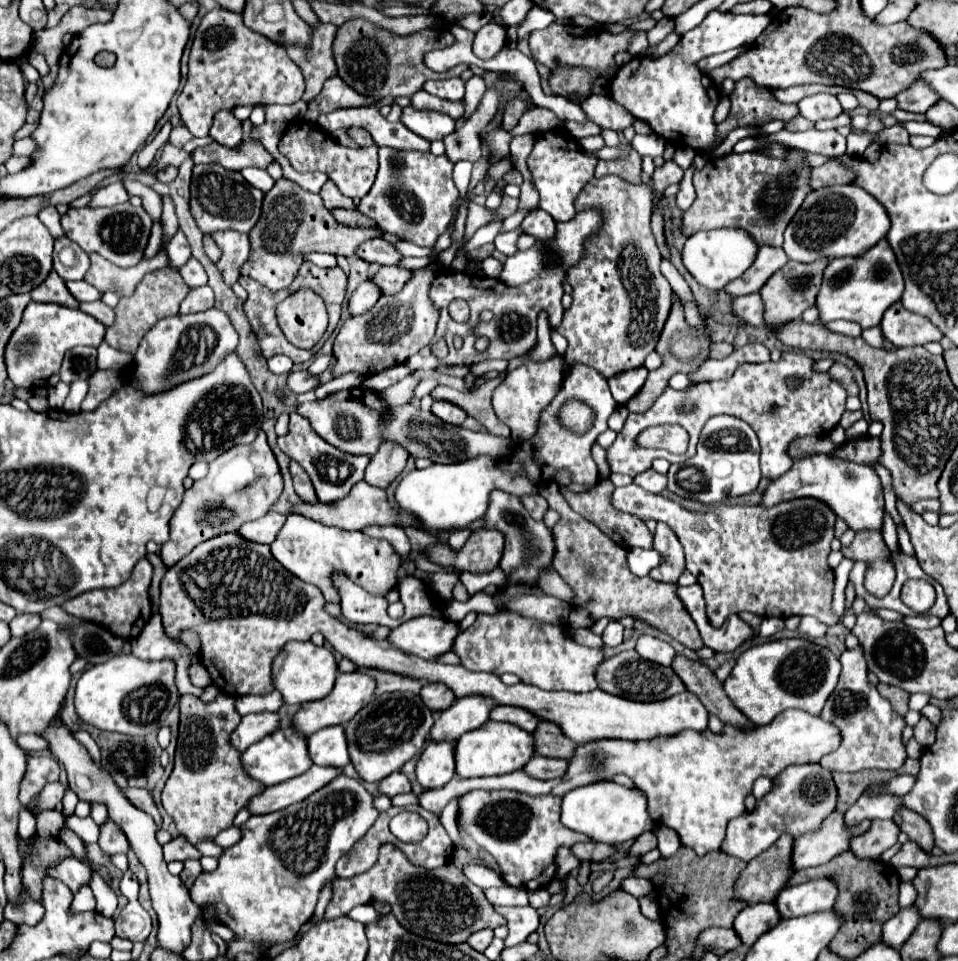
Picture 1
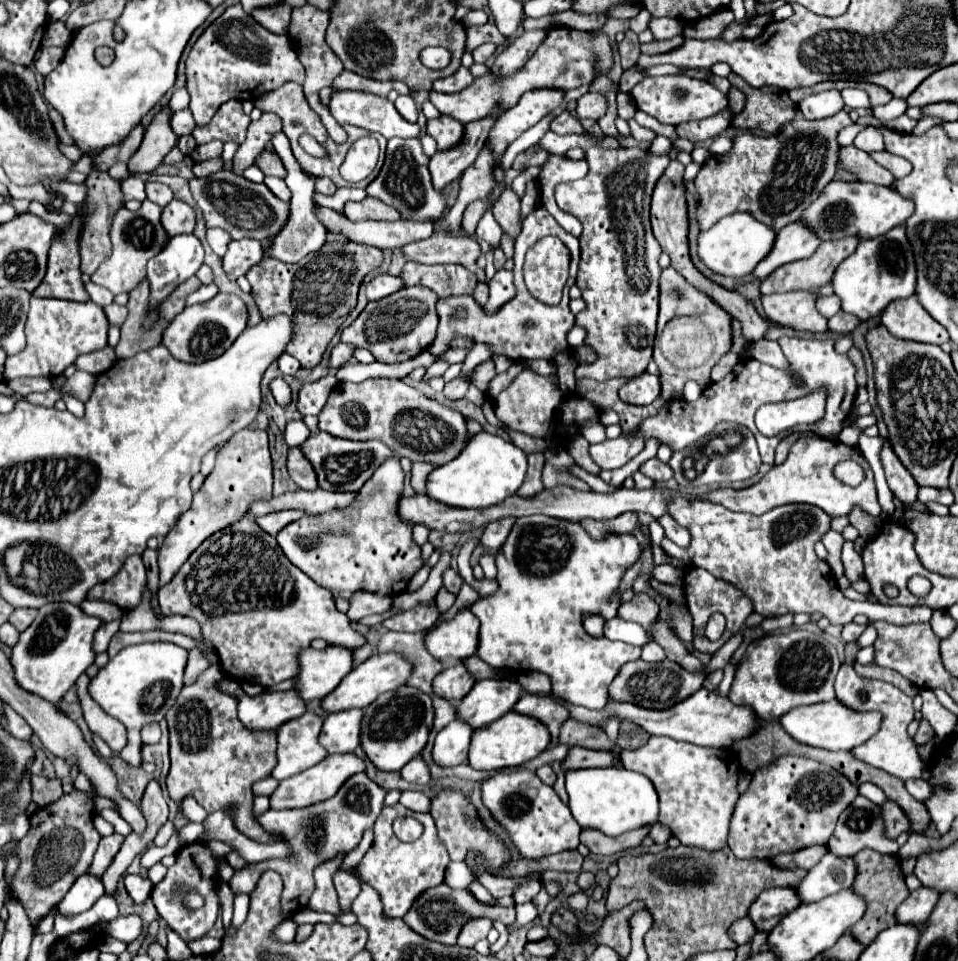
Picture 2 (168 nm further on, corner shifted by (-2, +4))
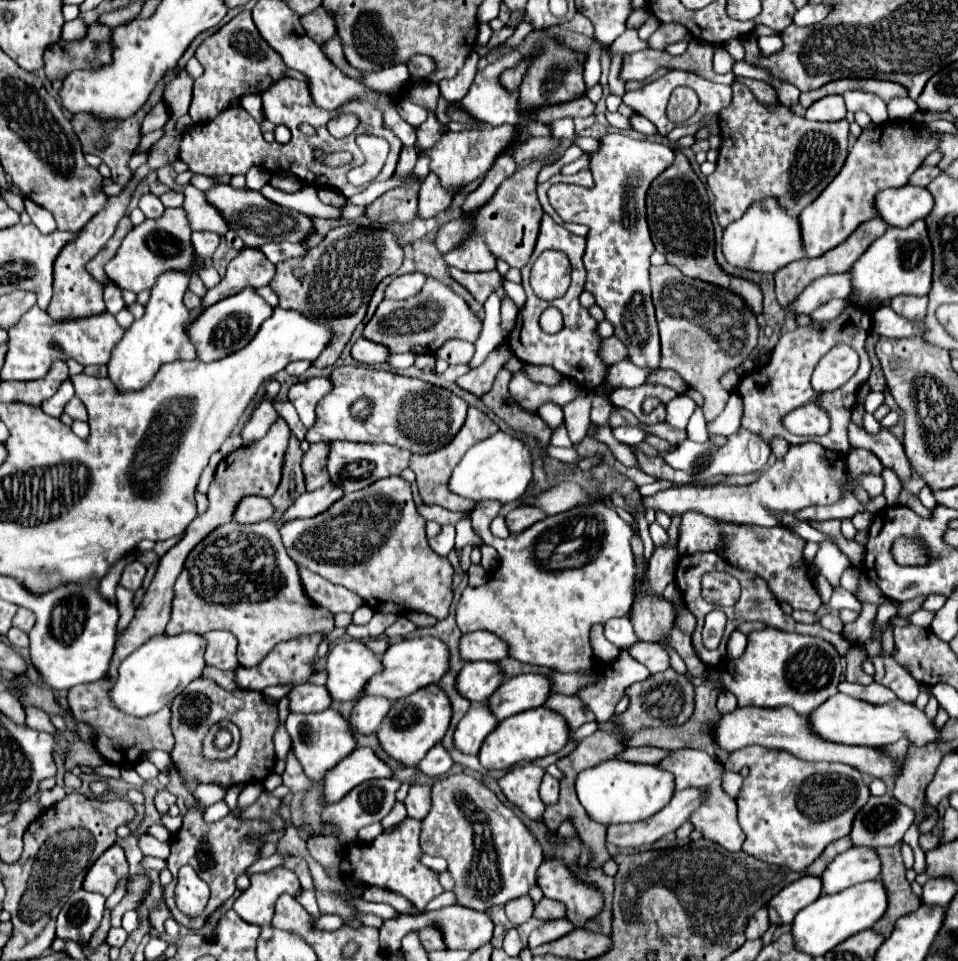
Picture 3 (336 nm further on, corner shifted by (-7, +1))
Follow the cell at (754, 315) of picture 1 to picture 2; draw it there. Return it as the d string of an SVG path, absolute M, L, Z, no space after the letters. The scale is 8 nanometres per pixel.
M827 284L827 288L821 288L815 296L811 296L809 292L787 292L787 294L761 296L761 304L763 304L767 318L777 324L785 324L795 330L823 334L827 332L827 318L823 318L817 312L815 300L827 294L833 294L831 284Z

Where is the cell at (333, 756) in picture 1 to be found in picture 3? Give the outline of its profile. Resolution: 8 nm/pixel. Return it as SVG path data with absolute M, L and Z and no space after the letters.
M366 695L364 699L360 699L354 705L352 715L348 719L352 723L352 731L356 731L356 735L376 733L380 723L388 715L392 703L394 703L392 699L378 697L378 695Z

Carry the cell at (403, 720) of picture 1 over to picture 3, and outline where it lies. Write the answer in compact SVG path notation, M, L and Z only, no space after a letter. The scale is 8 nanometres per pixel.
M428 685L420 691L416 691L412 697L404 697L404 699L394 701L392 711L388 713L388 717L380 725L378 739L388 755L402 761L404 765L416 767L420 763L420 759L424 759L424 755L436 743L442 741L444 733L448 731L450 719L452 719L452 705L450 705L448 695L444 693L442 687Z

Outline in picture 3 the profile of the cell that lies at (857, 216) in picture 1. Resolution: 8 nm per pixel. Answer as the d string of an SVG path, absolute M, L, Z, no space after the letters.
M904 185L898 189L882 191L876 197L876 207L880 217L884 217L890 227L908 227L932 211L934 197L926 187Z

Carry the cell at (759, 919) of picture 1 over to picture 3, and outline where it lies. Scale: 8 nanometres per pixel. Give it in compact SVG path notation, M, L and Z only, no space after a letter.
M802 875L798 881L794 881L792 885L786 885L770 903L770 921L784 925L784 923L792 923L796 913L802 911L806 905L810 905L812 901L818 899L818 895L822 893L822 879L820 875Z

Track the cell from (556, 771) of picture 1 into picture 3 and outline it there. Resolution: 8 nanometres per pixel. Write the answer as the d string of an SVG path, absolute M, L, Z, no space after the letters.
M628 747L626 751L620 753L618 759L628 759L632 763L660 763L670 753L672 751L660 747Z

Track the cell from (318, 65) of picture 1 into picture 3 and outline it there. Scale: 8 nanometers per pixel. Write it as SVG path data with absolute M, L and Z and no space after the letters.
M318 7L316 11L304 15L300 21L302 21L304 31L306 31L312 39L316 39L318 45L322 45L326 39L330 39L330 37L336 35L336 21L326 15L324 7Z

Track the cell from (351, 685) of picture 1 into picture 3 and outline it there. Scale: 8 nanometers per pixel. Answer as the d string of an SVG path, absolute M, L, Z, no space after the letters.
M438 637L400 639L388 647L386 655L382 657L382 663L384 663L384 671L372 679L364 695L384 695L388 699L400 699L416 693L426 685L438 683L442 675L450 669L450 653L448 647Z

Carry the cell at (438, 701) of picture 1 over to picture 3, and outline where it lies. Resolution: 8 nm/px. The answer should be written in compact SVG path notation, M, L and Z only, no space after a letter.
M468 661L456 679L462 697L472 703L484 703L504 681L504 671L498 663Z

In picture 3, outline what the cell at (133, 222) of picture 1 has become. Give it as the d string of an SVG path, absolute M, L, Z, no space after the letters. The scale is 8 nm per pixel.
M166 209L160 219L146 219L142 225L134 227L122 241L116 257L106 265L106 275L112 283L122 289L140 293L152 289L156 279L166 271L190 271L196 263L196 253L190 241L190 225L186 211Z

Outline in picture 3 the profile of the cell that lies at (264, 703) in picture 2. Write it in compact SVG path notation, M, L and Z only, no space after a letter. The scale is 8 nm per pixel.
M312 683L296 685L288 697L290 697L292 713L316 713L316 711L324 711L332 705L332 697L330 697L328 689L312 685Z

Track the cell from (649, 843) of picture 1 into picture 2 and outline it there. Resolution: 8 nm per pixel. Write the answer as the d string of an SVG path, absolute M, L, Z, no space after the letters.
M655 824L655 826L649 828L649 836L653 838L653 842L665 844L671 838L671 830L667 826L663 826L663 824Z

